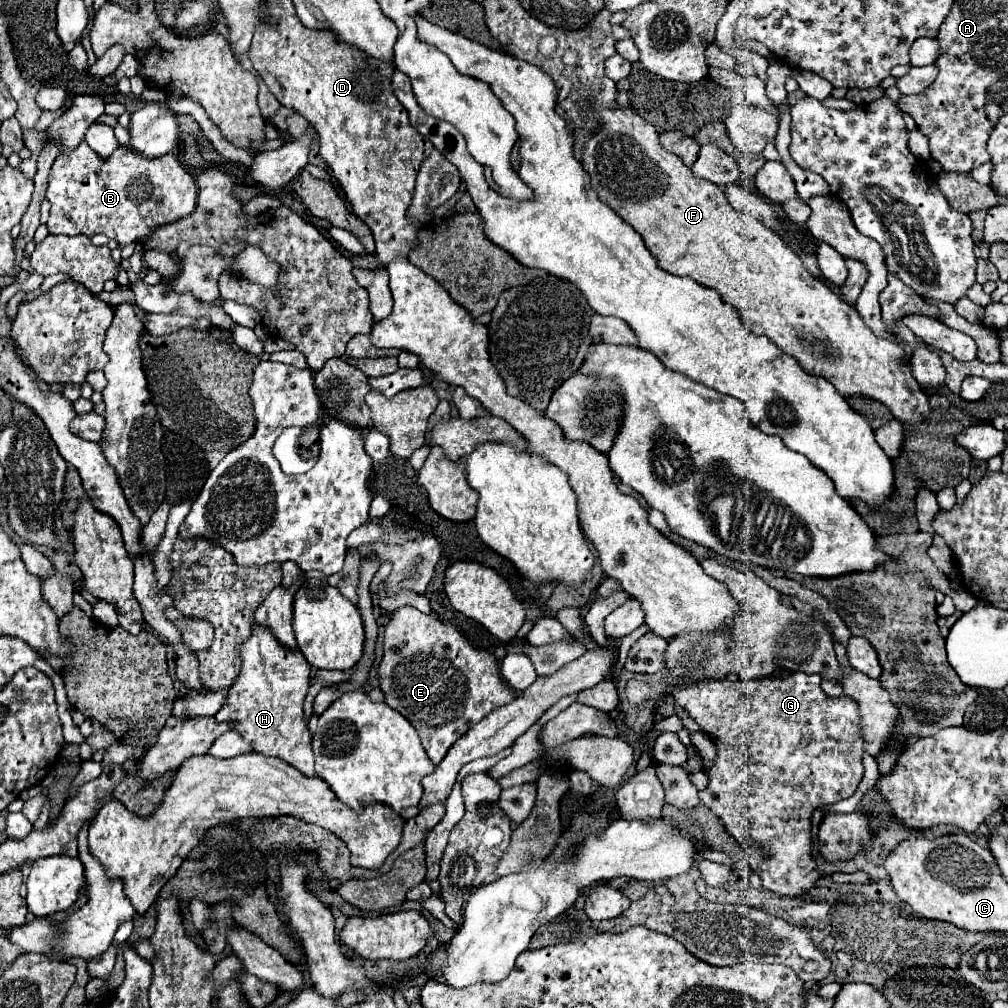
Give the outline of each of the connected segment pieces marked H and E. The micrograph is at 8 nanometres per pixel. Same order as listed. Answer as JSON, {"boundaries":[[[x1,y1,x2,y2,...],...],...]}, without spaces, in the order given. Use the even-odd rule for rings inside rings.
{"boundaries":[[[252,622,250,636,238,646,242,668,228,690,226,702,216,714,216,720,238,722,234,728,252,742,254,750,264,756,276,756,292,764,306,776,314,776,312,734,304,718,304,698,310,688,312,666,304,660,298,648,286,648,276,642,268,626]],[[412,606,398,608,384,630,384,656,378,666,378,686,384,692,384,702,416,728,422,746,434,764,438,764,446,756,446,750,476,722,486,718,492,710,518,698,518,694,502,680,498,662,490,652,476,650,454,626,444,624,432,614,424,614]]]}

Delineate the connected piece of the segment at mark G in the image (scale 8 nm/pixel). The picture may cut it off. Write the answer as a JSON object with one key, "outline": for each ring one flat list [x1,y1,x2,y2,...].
{"outline":[[776,670,756,680,704,680,674,686,670,696,676,708,688,712,718,746,718,758,706,772,710,784,700,800,724,822,728,834,738,842,750,868,762,878,762,886,788,896,806,894,820,878,810,856,810,816,822,804,850,798,864,774,864,738,860,730,860,708,856,700,842,694,832,698,820,686,820,674]]}

